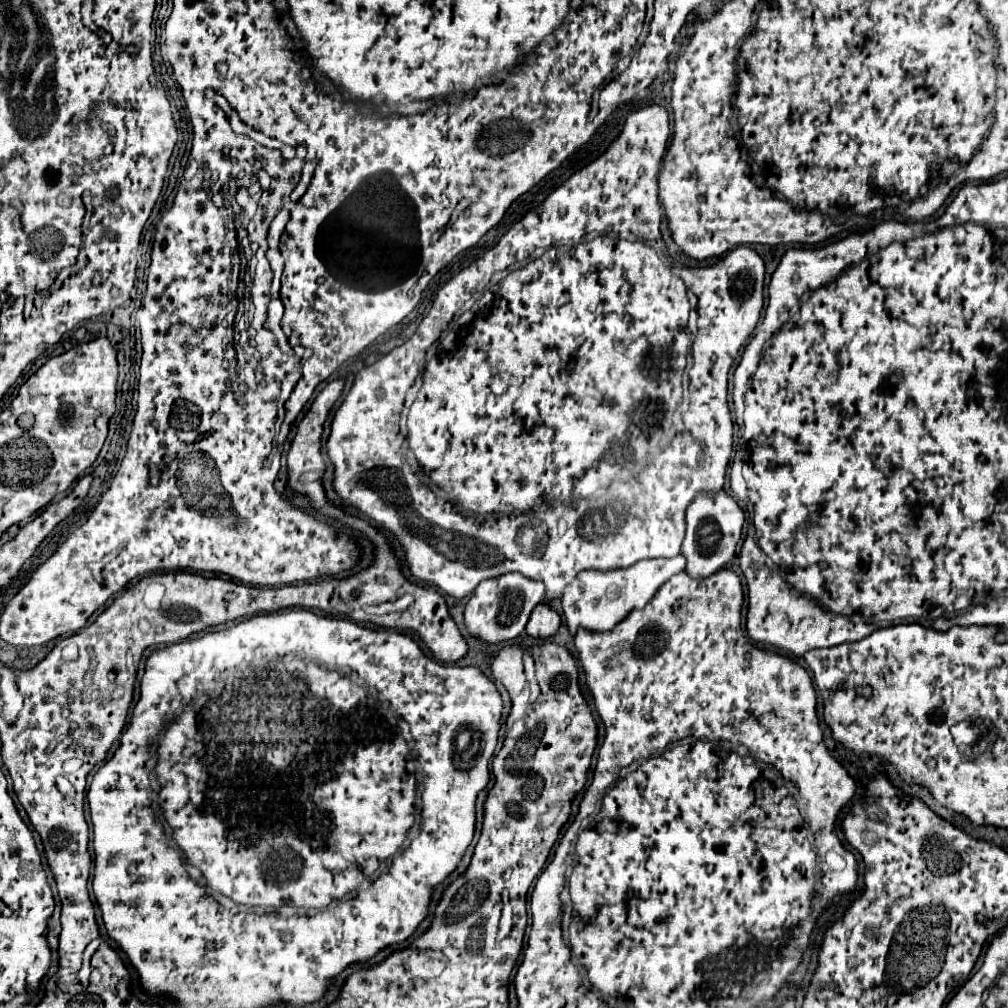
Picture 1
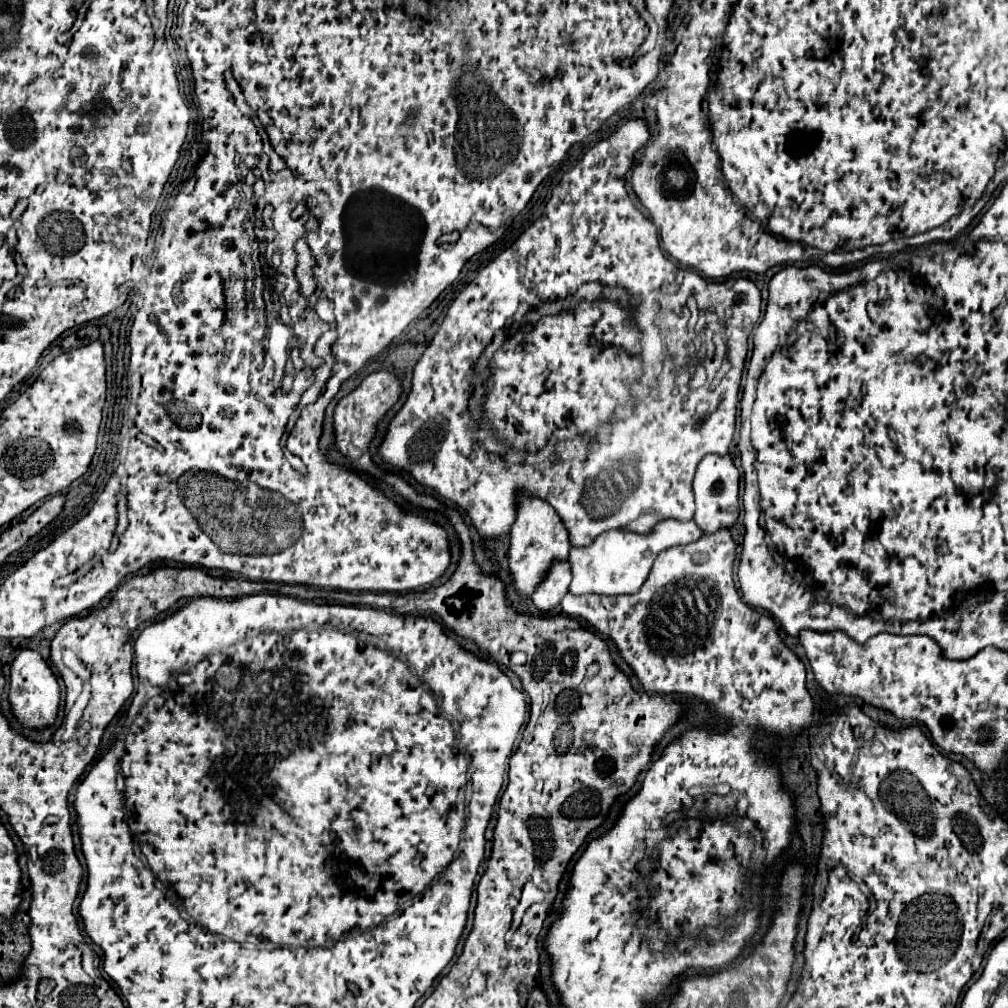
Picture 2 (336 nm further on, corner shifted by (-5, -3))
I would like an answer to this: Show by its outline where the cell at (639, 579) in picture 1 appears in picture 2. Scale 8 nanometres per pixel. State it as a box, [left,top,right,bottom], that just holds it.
[569,521,703,595]

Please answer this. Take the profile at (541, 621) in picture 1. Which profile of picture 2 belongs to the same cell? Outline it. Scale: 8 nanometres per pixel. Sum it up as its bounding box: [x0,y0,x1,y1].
[533,561,571,613]

